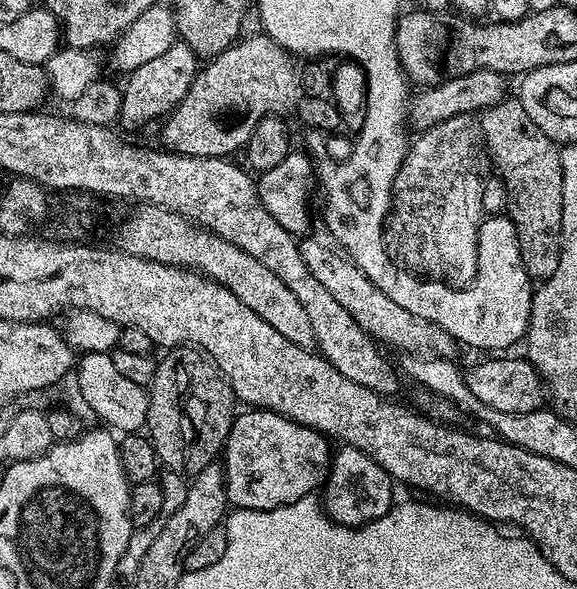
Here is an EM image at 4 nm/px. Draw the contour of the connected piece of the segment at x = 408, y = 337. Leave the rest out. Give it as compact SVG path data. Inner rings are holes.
M303 239L300 244L304 266L352 314L352 318L366 331L367 336L381 345L391 344L394 348L400 348L410 356L423 358L454 358L460 351L458 341L453 340L442 328L437 328L430 320L416 318L416 314L408 314L404 306L392 302L384 290L380 290L366 275L358 269L341 251L333 247L325 248L318 240Z

